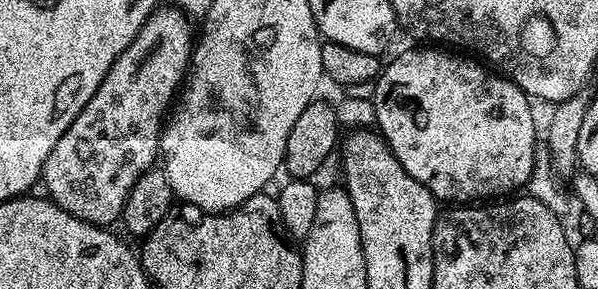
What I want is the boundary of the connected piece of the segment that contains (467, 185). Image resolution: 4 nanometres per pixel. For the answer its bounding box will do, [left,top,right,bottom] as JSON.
[373,48,540,203]

